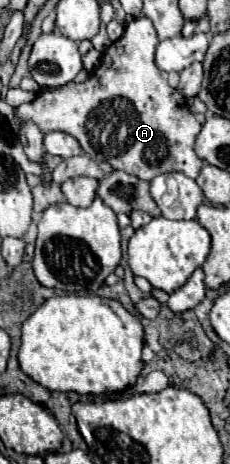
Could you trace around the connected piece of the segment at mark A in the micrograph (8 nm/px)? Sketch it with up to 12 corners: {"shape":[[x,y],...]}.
{"shape":[[132,19],[82,83],[16,109],[140,179],[196,179],[202,125]]}

